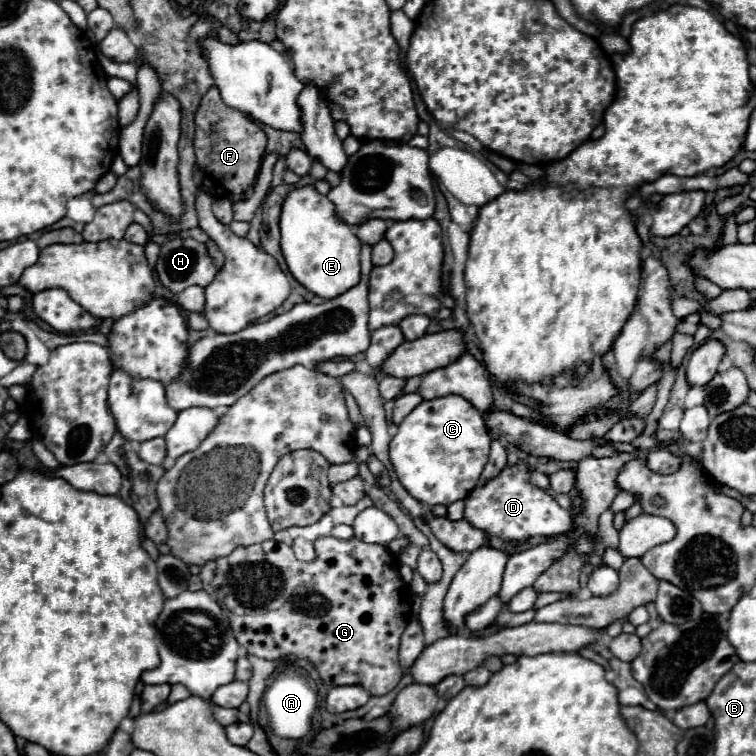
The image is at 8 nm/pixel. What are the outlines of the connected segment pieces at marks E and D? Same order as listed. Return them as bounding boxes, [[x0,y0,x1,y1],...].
[[282,187,362,299],[466,463,574,541]]

